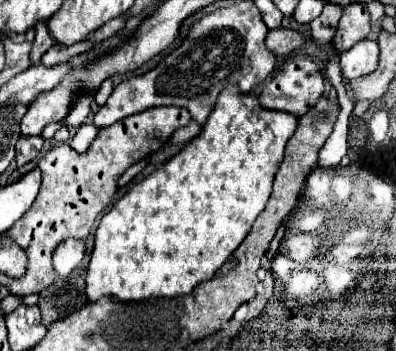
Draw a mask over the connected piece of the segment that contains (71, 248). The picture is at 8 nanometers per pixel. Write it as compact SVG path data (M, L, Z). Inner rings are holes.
M65 240L57 246L53 254L53 266L57 276L69 276L75 270L75 264L81 264L85 256L85 242L83 240Z

